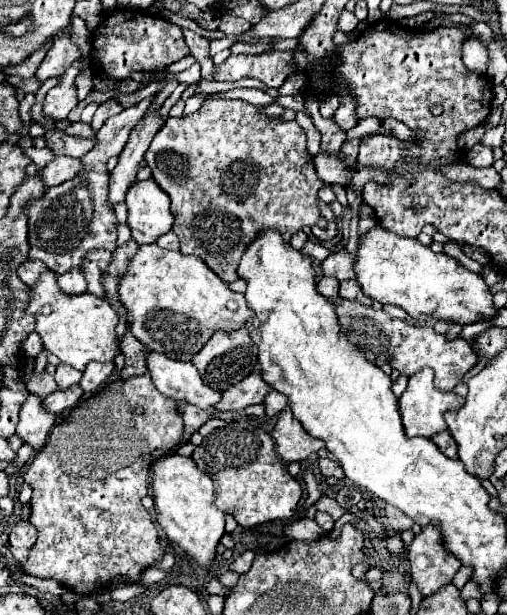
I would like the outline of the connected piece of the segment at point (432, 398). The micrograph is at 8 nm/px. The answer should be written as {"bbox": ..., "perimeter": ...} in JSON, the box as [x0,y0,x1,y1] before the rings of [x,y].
{"bbox":[400,367,462,439],"perimeter":[[[424,367],[420,373],[416,373],[416,375],[410,377],[408,387],[402,393],[402,397],[400,397],[400,415],[402,415],[402,423],[404,423],[404,429],[406,429],[408,437],[420,435],[420,437],[428,437],[430,439],[436,433],[446,431],[448,425],[446,425],[444,413],[446,411],[456,411],[456,409],[462,407],[462,397],[454,395],[452,391],[444,393],[444,391],[436,389],[434,383],[432,383],[432,377],[434,377],[432,369]]]}

